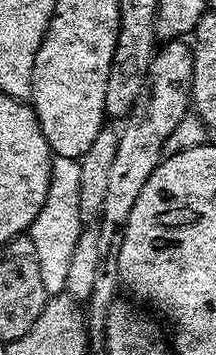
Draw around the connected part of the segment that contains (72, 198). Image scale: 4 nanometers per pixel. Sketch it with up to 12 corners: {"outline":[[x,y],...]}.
{"outline":[[54,156],[28,236],[46,294],[66,292],[83,228],[80,160]]}

